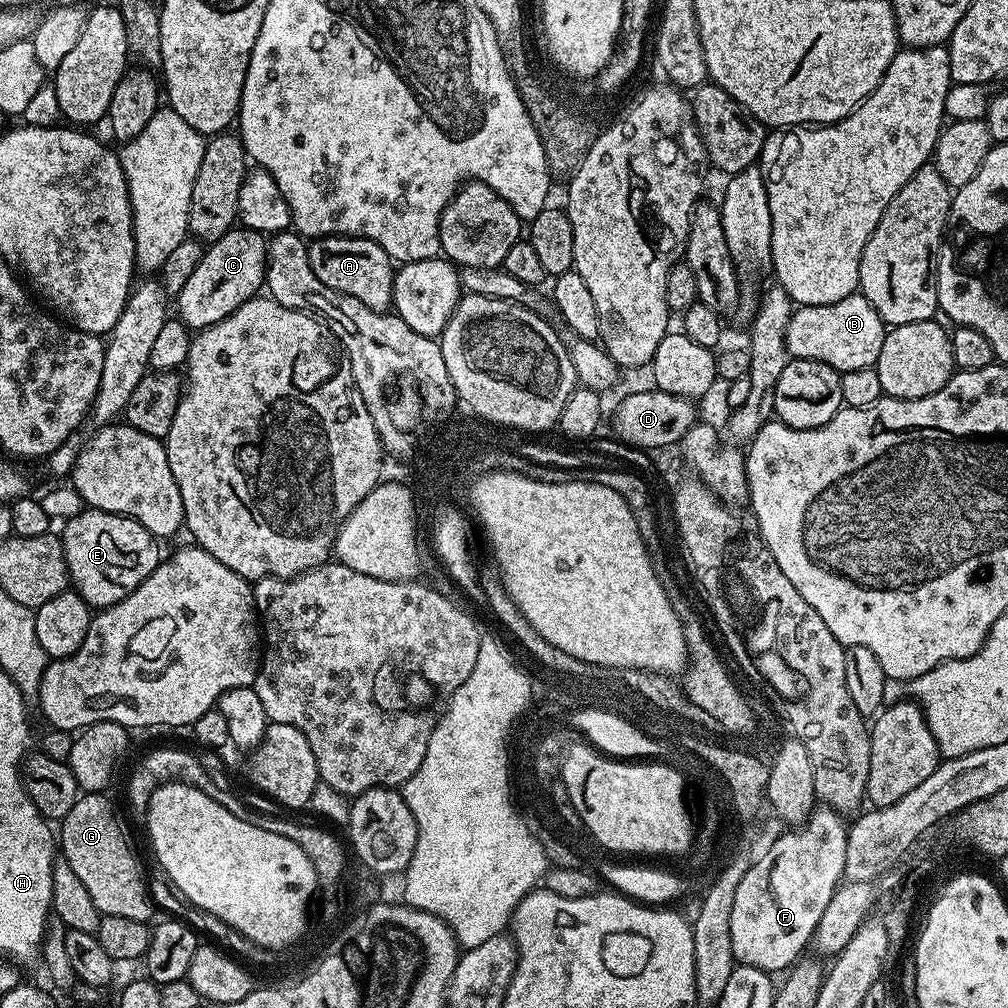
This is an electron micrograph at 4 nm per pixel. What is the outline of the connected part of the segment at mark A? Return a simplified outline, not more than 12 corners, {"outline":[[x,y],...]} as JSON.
{"outline":[[322,236],[310,270],[375,312],[392,308],[396,268],[373,240]]}

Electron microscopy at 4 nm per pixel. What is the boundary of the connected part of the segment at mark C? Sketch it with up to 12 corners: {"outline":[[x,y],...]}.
{"outline":[[232,228],[174,297],[190,330],[265,287],[265,233]]}

